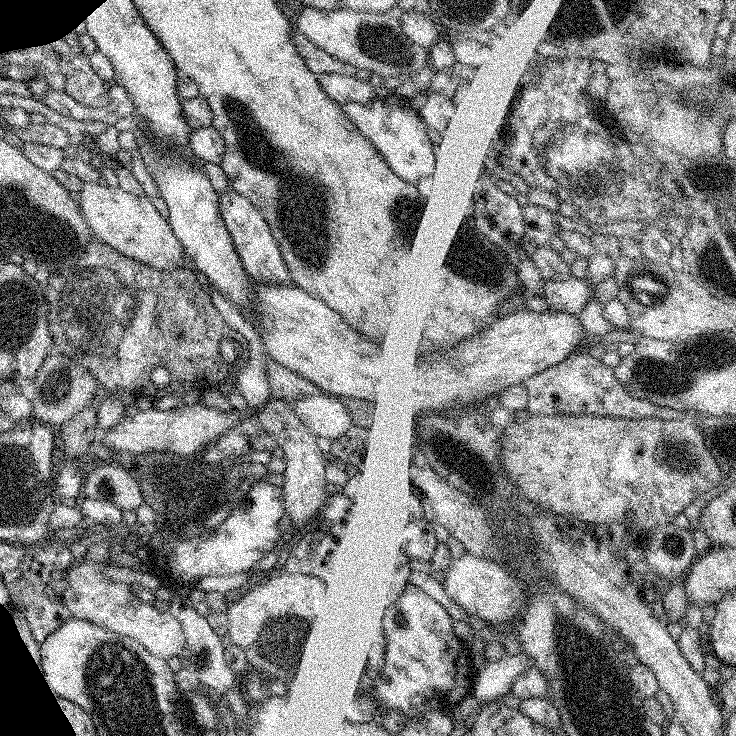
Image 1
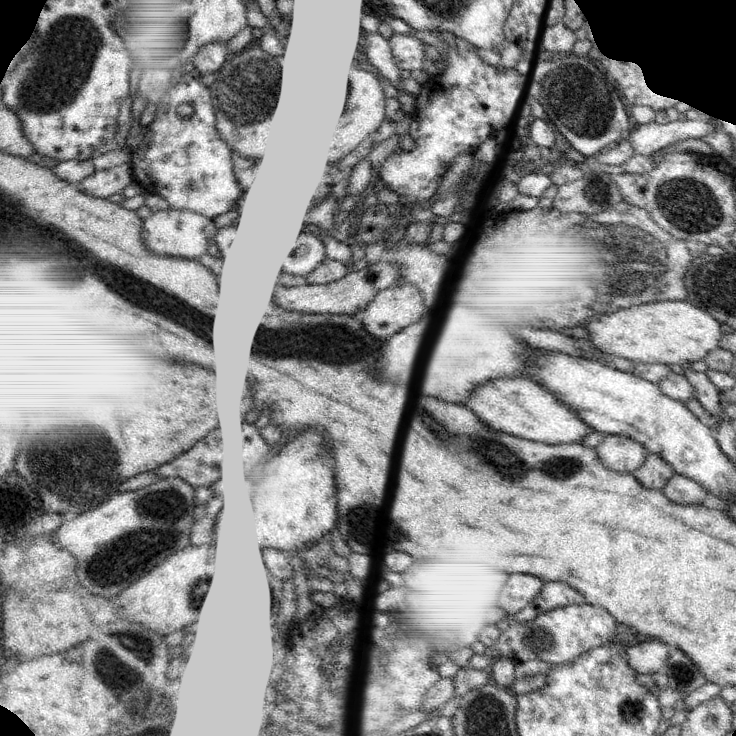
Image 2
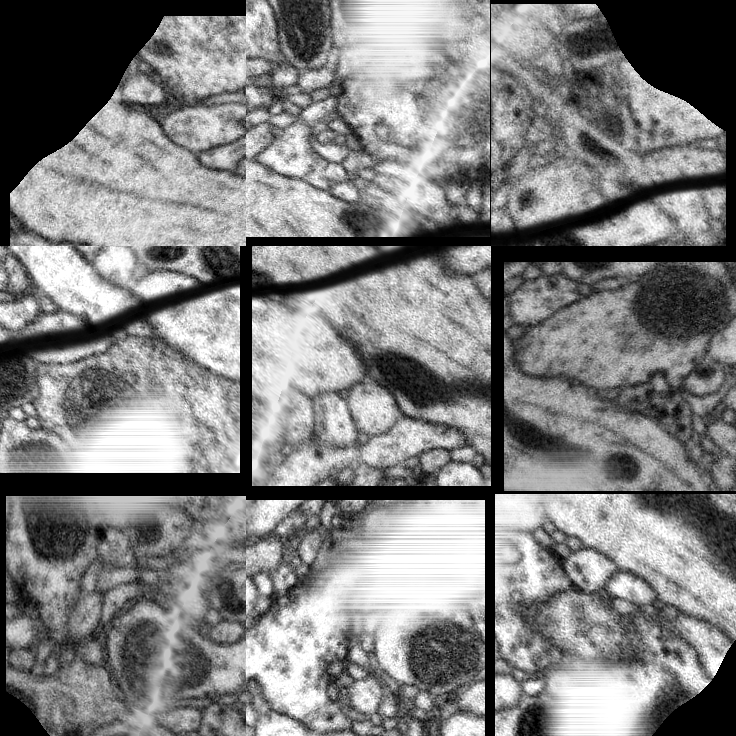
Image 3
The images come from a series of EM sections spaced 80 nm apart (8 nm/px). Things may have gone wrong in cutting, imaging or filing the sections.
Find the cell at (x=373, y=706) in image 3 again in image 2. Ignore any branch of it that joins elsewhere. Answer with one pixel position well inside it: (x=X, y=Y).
(x=410, y=53)

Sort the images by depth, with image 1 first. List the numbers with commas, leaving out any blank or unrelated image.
1, 2, 3

